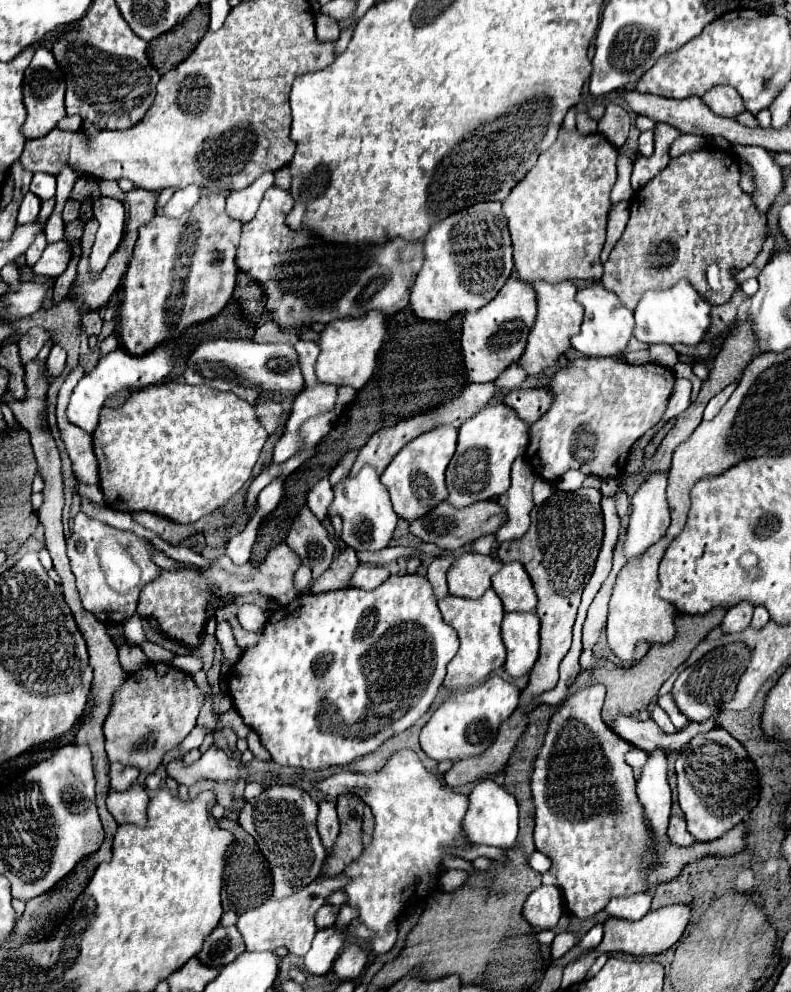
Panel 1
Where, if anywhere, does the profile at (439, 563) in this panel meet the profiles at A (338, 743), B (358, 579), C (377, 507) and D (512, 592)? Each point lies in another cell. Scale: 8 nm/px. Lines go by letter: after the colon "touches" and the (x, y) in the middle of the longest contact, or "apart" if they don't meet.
A: touches (432, 587)
B: apart
C: apart
D: apart

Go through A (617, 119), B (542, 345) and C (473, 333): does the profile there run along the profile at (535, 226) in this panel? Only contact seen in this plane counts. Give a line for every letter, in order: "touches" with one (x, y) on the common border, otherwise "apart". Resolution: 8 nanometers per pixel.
A: touches (607, 139)
B: touches (550, 282)
C: touches (520, 278)

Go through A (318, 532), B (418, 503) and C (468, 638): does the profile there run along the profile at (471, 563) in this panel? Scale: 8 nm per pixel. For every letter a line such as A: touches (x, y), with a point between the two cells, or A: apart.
A: apart
B: apart
C: touches (470, 598)

